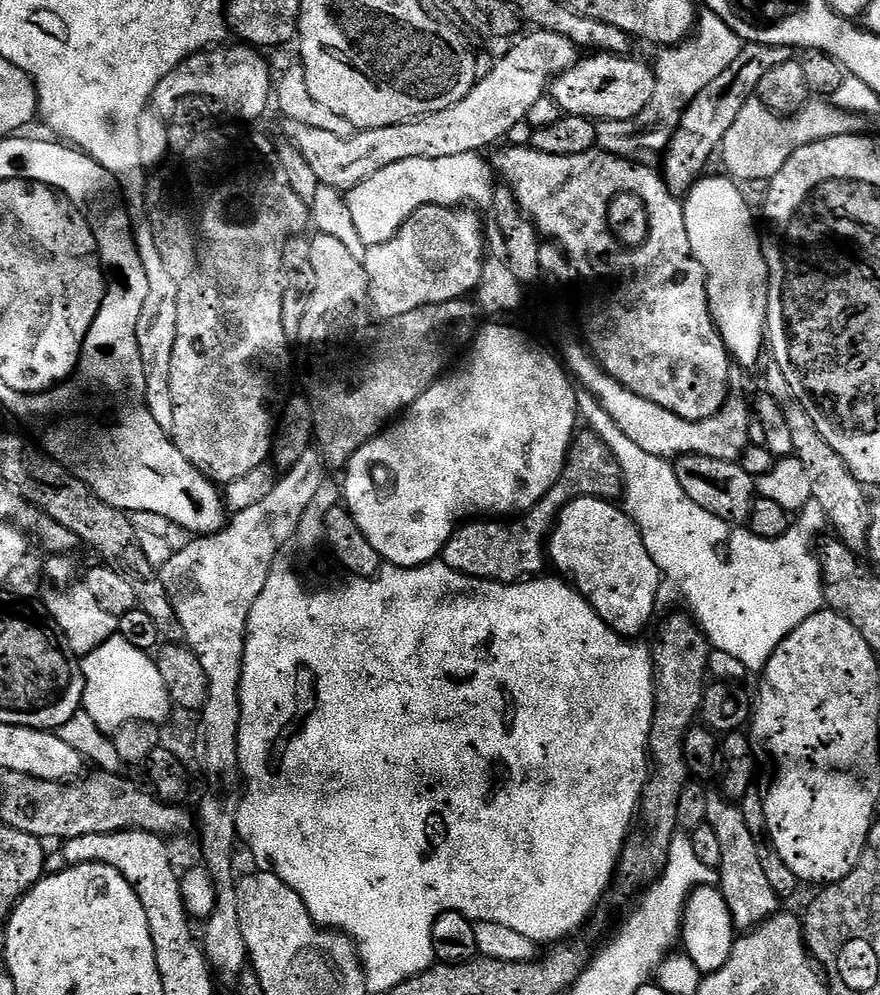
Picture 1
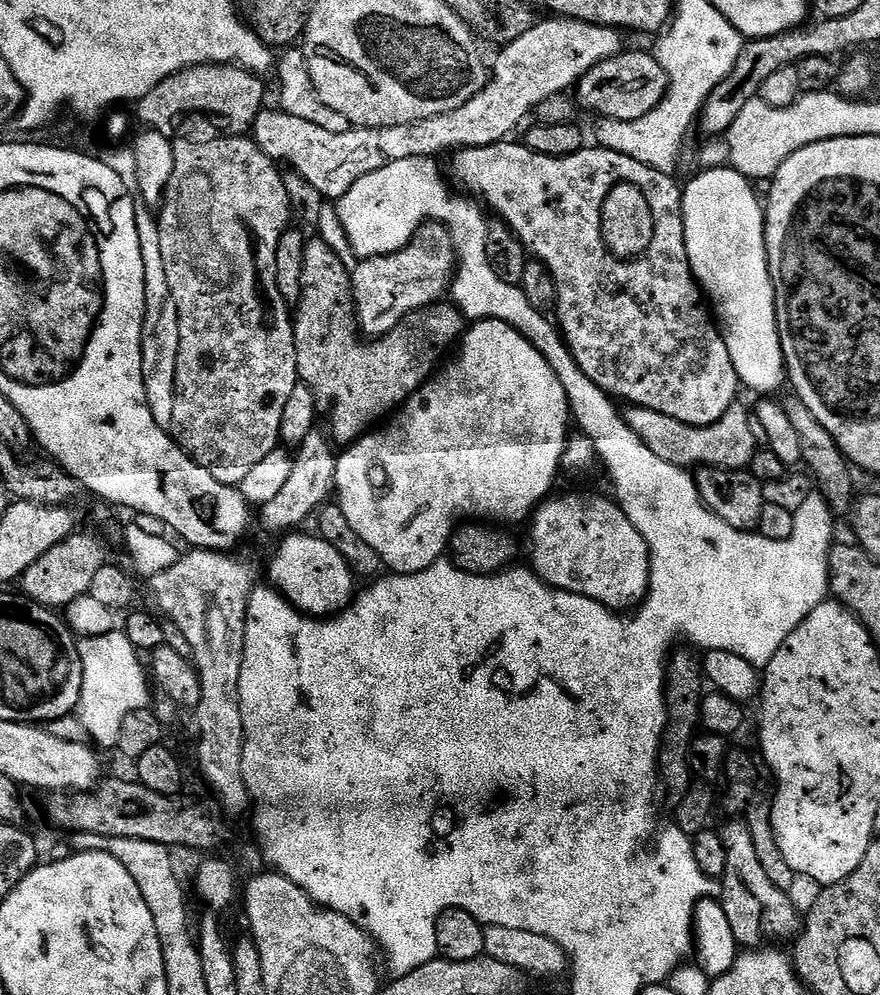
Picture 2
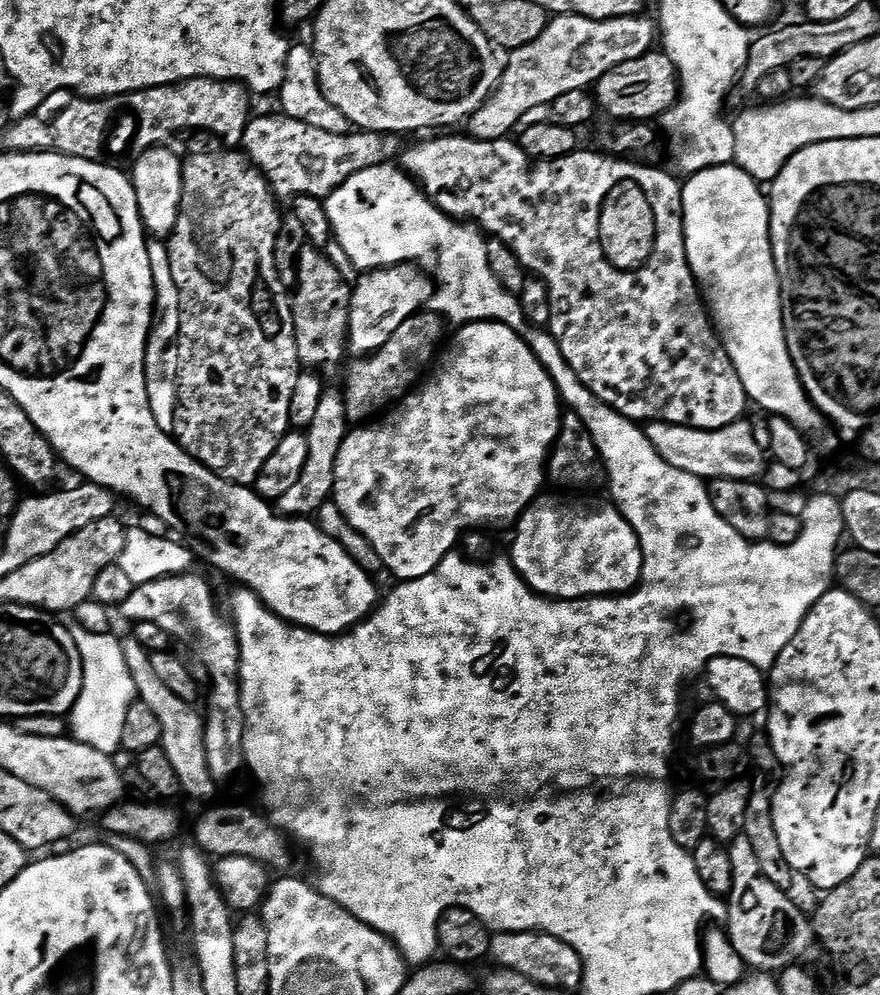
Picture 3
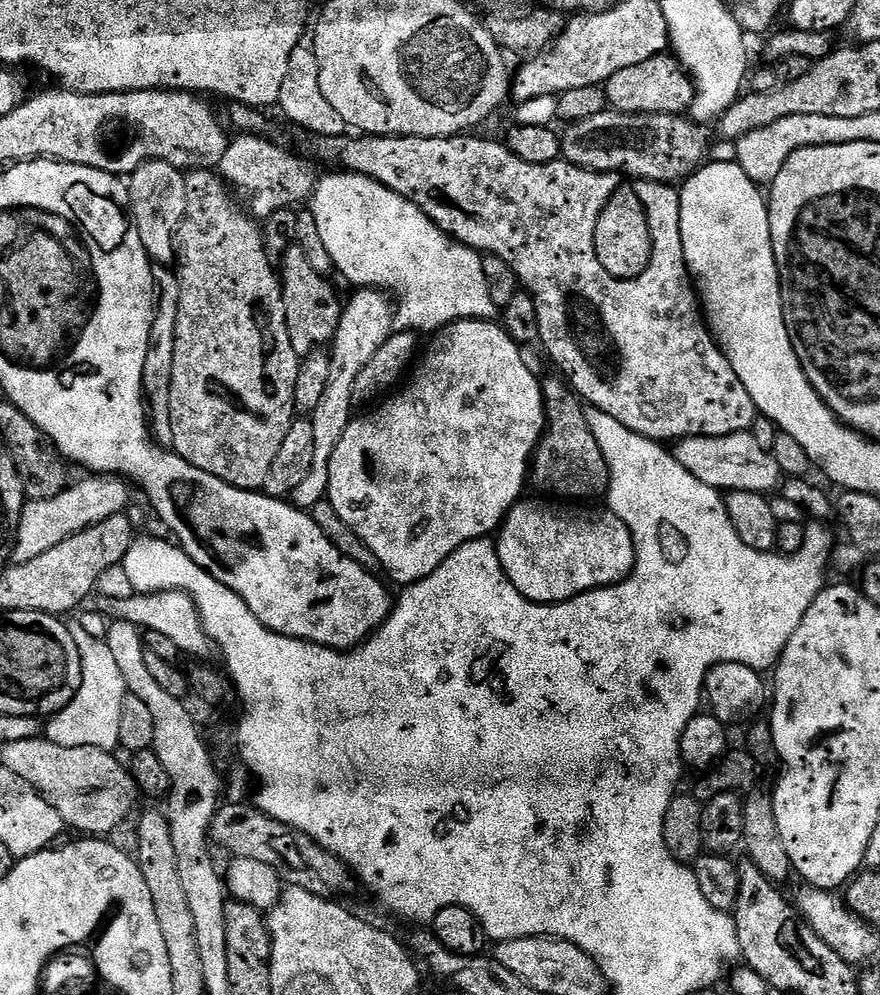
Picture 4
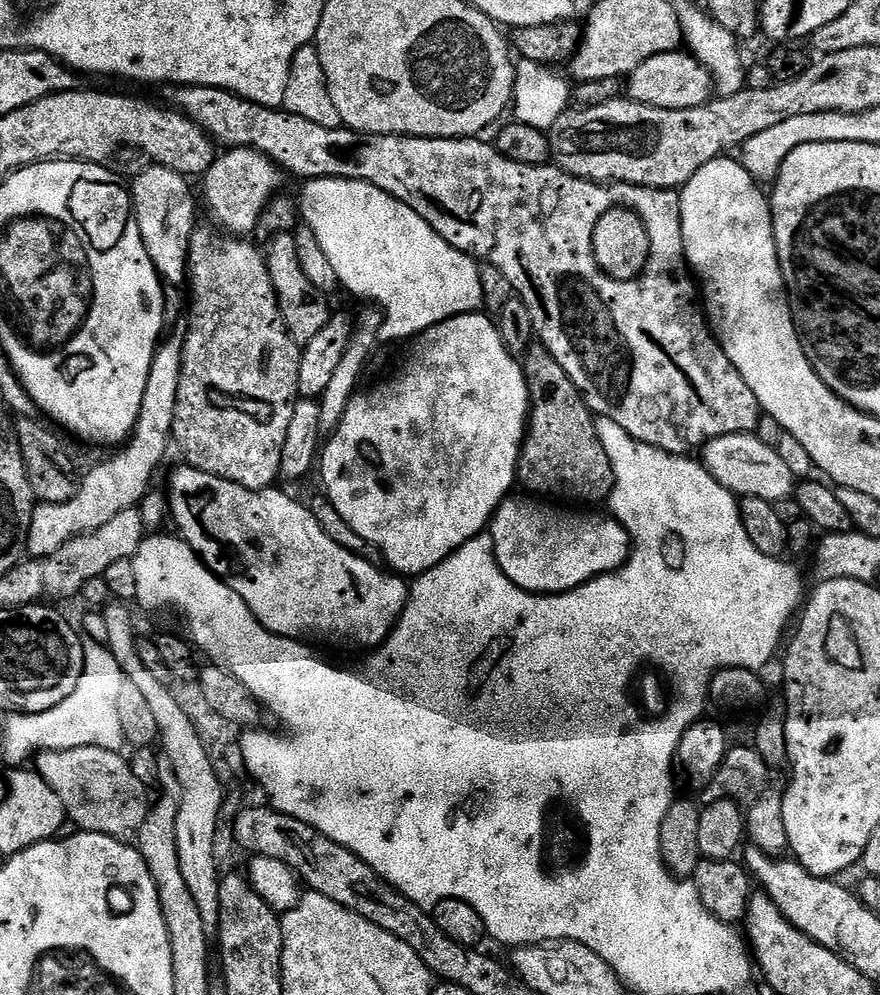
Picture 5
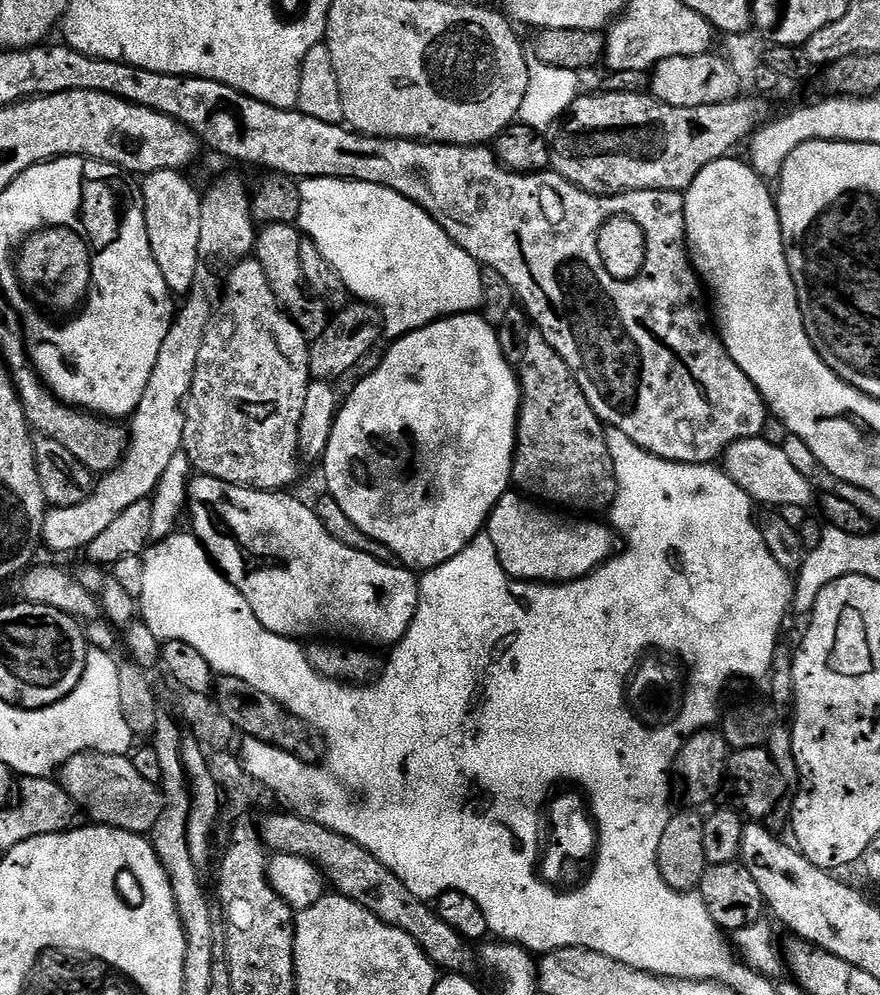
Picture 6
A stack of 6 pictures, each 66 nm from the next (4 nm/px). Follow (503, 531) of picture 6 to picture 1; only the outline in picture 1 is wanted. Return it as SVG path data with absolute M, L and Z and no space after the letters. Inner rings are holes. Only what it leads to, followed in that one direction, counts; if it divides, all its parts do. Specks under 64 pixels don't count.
M583 496L560 512L548 537L547 559L622 638L636 638L652 620L660 596L662 573L636 523L623 507L610 500Z

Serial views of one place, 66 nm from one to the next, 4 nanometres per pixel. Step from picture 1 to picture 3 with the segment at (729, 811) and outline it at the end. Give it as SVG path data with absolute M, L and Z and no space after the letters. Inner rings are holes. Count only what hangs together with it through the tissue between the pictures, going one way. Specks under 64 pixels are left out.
M739 836L727 845L730 854L730 866L734 870L734 882L730 894L726 897L727 919L726 933L734 950L738 952L749 969L760 974L780 974L785 968L791 968L804 962L811 950L812 944L817 943L813 921L788 897L789 893L783 888L774 886L766 874L762 874L762 866L758 857L750 847L750 838Z

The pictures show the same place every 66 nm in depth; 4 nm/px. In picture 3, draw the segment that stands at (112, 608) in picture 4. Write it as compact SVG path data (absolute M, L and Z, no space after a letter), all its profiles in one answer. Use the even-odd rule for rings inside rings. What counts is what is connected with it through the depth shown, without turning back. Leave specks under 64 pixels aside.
M181 574L179 576L161 576L159 580L147 580L145 584L137 584L130 596L120 604L118 612L133 625L142 622L154 622L154 626L162 626L173 641L185 643L197 655L208 671L210 683L207 685L208 709L203 709L204 741L206 742L206 766L210 766L210 774L218 782L232 780L236 772L244 772L244 715L240 701L240 640L236 637L235 627L229 617L216 609L216 600L212 597L212 588L200 576Z

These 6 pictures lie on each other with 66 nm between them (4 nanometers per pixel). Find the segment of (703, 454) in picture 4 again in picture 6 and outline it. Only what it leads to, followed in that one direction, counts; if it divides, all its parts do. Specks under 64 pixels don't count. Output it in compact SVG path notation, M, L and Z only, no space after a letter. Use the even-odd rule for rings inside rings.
M762 438L734 442L722 457L722 467L757 505L772 504L768 506L776 510L789 505L811 505L813 481L798 473L784 448L772 446Z

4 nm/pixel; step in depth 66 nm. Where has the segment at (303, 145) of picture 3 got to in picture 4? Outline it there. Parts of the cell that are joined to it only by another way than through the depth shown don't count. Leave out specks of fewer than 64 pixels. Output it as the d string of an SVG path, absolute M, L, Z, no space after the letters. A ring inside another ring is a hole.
M240 134L237 140L235 137L229 143L218 165L219 175L243 197L251 215L256 218L270 217L283 208L295 209L303 200L305 203L316 191L318 183L318 176L312 173L311 166L302 157L287 152L282 145L256 135L260 134Z

